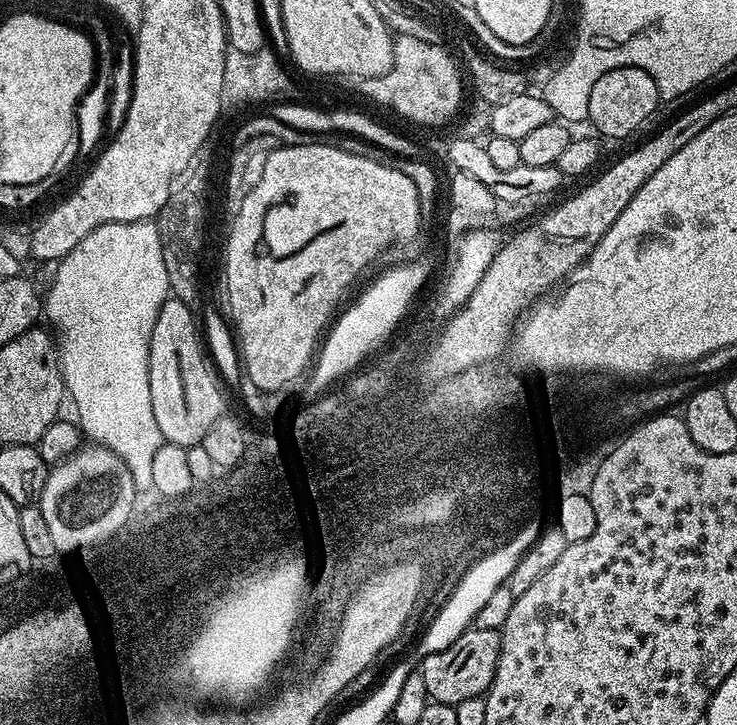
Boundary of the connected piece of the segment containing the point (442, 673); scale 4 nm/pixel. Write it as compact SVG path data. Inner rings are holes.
M472 626L448 649L426 656L418 670L422 678L426 678L426 690L435 703L455 706L458 702L466 702L466 698L487 693L496 673L499 653L500 632Z

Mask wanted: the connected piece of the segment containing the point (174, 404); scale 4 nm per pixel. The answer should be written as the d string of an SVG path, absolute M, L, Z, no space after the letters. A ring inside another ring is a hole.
M169 298L158 310L150 338L150 402L165 441L183 448L199 445L214 422L225 415L221 377L206 355L198 316L183 300Z

